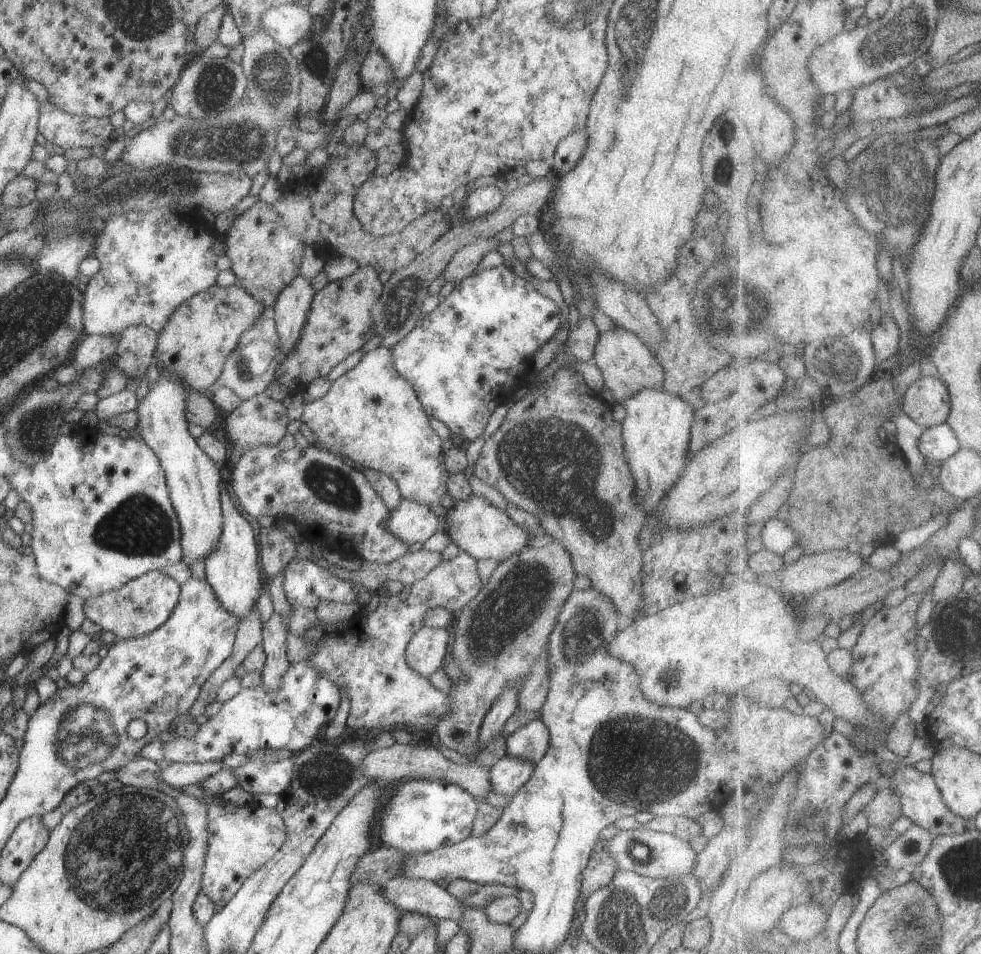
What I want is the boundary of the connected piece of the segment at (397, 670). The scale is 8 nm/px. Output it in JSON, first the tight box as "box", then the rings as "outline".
{"box":[298,553,484,734],"outline":[[[460,553],[456,558],[442,561],[422,580],[414,582],[410,594],[382,597],[372,613],[363,605],[356,615],[332,626],[317,620],[315,628],[298,636],[304,641],[319,638],[315,651],[304,662],[336,684],[340,692],[348,694],[348,702],[351,702],[348,728],[365,728],[373,734],[391,732],[392,726],[405,729],[411,725],[435,727],[452,708],[445,692],[436,689],[429,677],[414,672],[408,666],[406,646],[424,626],[424,617],[432,612],[432,608],[440,606],[455,615],[480,592],[484,582],[478,574],[477,564],[476,558],[470,554]]]}

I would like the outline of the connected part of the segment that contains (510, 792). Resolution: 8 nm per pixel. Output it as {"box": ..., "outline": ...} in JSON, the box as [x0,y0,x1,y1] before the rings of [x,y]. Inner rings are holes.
{"box":[490,754,536,798],"outline":[[[505,754],[494,766],[490,767],[490,784],[494,793],[511,798],[532,776],[536,763],[526,758],[514,758]]]}

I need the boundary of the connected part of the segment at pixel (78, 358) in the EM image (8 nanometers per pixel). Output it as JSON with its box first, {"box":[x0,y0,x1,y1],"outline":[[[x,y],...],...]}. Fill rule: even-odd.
{"box":[70,335,118,372],"outline":[[[84,335],[84,338],[76,346],[70,364],[77,372],[82,372],[90,366],[96,366],[104,360],[112,361],[116,355],[118,343],[105,335]]]}

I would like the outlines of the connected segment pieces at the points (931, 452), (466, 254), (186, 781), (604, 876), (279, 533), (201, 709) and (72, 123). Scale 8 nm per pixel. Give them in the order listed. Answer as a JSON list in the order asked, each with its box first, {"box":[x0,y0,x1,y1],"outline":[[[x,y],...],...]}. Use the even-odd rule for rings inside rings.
[{"box":[920,422,962,463],"outline":[[[949,422],[925,429],[920,438],[920,450],[926,458],[944,463],[960,452],[962,442]]]},{"box":[442,236,500,283],"outline":[[[492,236],[492,238],[476,240],[476,244],[470,244],[470,246],[458,250],[442,274],[444,283],[459,283],[474,274],[480,268],[480,261],[486,253],[496,251],[500,244],[500,240],[496,236]]]},{"box":[162,762,225,788],"outline":[[[174,762],[168,768],[162,769],[162,782],[166,782],[168,786],[176,786],[176,788],[184,788],[192,784],[199,785],[206,778],[214,776],[215,772],[225,767],[224,762],[206,762],[206,764],[180,764]]]},{"box":[580,846,618,900],"outline":[[[606,846],[599,851],[595,851],[584,870],[580,892],[580,900],[588,900],[596,890],[612,884],[612,876],[618,872],[616,862],[612,860],[612,854],[608,854]]]},{"box":[258,525,296,580],"outline":[[[272,525],[260,528],[258,542],[260,542],[260,562],[266,574],[266,579],[271,580],[276,574],[292,562],[296,556],[296,542],[284,530]]]},{"box":[186,606,263,719],"outline":[[[254,606],[252,612],[246,618],[239,620],[230,656],[206,679],[206,682],[202,685],[200,696],[196,699],[192,708],[188,710],[186,718],[194,719],[199,715],[204,715],[206,706],[212,704],[218,698],[218,688],[226,680],[235,676],[237,668],[243,665],[248,653],[260,645],[262,639],[263,625],[260,622],[257,606]]]},{"box":[38,101,116,148],"outline":[[[46,101],[39,106],[38,130],[50,144],[60,148],[107,145],[116,132],[109,117],[68,114]]]}]

